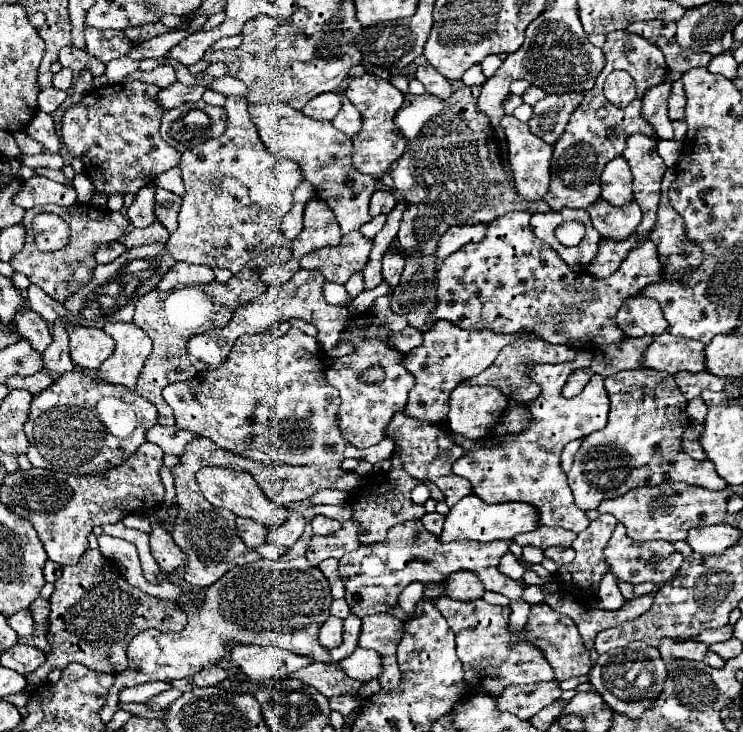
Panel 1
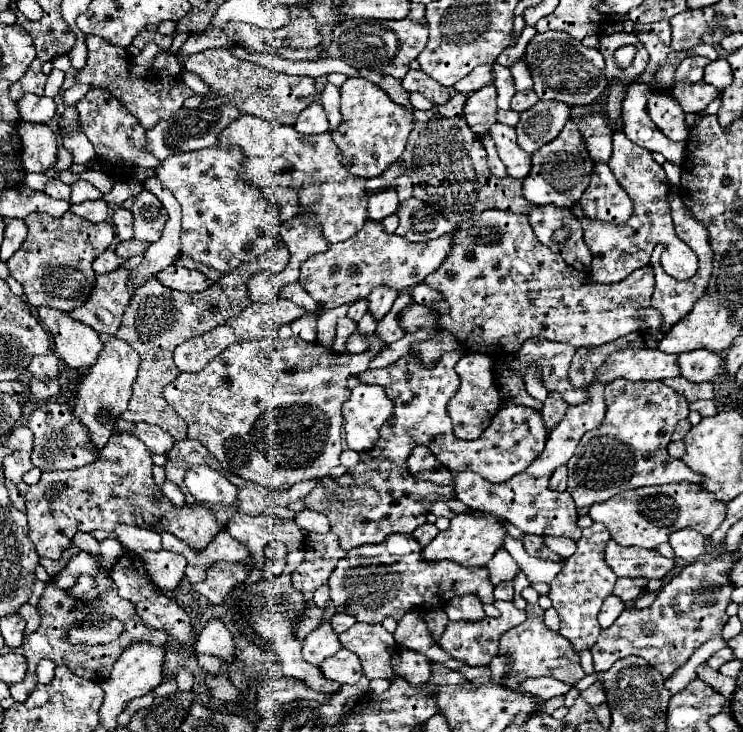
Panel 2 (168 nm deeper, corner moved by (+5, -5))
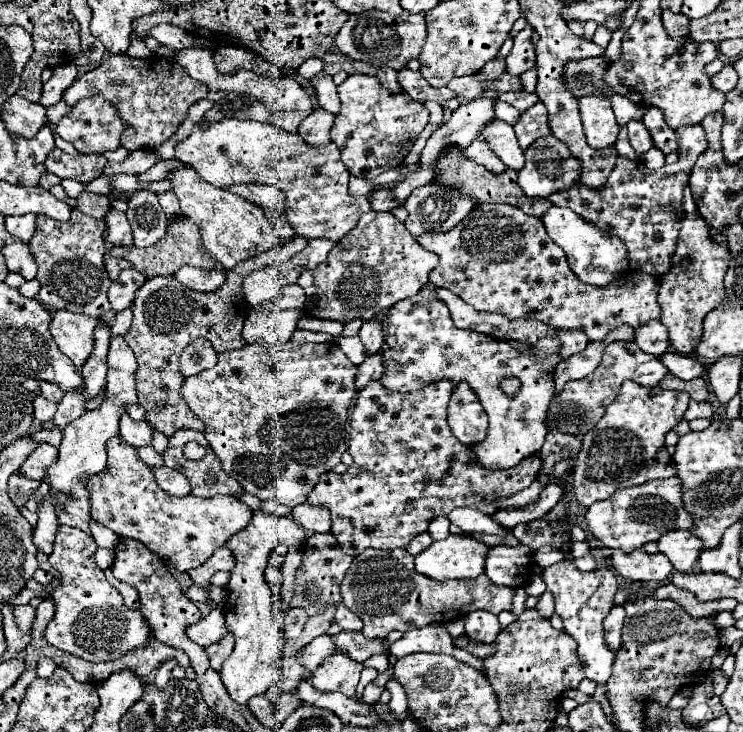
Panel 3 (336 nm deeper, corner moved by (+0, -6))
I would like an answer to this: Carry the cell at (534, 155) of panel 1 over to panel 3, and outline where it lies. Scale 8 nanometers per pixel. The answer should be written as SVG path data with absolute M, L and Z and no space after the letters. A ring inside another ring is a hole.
M492 120L484 130L482 130L482 136L486 138L488 146L492 146L492 152L496 156L500 156L500 160L520 172L524 168L524 152L522 148L518 146L518 140L514 136L514 128L502 120Z

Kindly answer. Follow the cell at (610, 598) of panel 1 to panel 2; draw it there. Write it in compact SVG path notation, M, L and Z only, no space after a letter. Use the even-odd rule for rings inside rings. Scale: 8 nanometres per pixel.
M609 595L609 597L603 601L603 605L601 605L599 625L601 625L603 629L605 629L605 627L611 627L623 609L625 609L625 603L623 603L619 597Z

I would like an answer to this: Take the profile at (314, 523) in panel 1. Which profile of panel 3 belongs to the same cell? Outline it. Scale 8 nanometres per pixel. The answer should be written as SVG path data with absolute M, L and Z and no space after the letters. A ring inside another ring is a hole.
M300 504L300 506L292 508L292 516L308 532L330 532L330 528L332 528L328 510L320 508L320 506Z

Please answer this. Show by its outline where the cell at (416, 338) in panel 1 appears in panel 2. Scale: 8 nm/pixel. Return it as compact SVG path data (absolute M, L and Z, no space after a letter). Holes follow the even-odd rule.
M375 333L361 337L369 343L369 349L361 355L333 353L329 347L307 343L299 337L239 341L211 359L199 373L179 373L177 379L165 387L165 399L177 415L187 421L187 437L203 443L225 471L271 491L283 491L299 481L325 477L329 469L339 465L343 451L341 405L351 395L347 393L347 377L365 371L371 359L385 349Z

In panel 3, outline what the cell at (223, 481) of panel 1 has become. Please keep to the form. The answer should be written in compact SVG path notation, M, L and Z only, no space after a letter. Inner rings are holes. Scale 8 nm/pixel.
M254 514L250 524L234 534L226 546L236 554L236 566L232 568L232 578L228 582L230 588L230 598L224 606L224 616L226 616L226 626L228 630L234 634L236 644L234 644L234 652L228 656L228 660L222 664L222 682L228 690L228 694L238 702L238 704L246 704L252 696L256 694L264 694L278 678L280 678L280 670L278 670L278 658L282 656L282 648L284 648L284 632L282 632L282 616L276 614L274 604L272 604L272 592L266 584L264 578L264 570L268 566L268 558L272 548L286 544L286 546L302 546L306 542L308 534L306 530L302 530L292 518L280 518L274 514Z

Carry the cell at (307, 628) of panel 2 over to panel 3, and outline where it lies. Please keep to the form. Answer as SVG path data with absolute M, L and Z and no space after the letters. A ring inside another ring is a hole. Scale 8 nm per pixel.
M292 608L292 610L286 614L286 618L284 618L284 636L286 636L288 640L300 636L306 620L308 620L308 614L306 614L302 608Z

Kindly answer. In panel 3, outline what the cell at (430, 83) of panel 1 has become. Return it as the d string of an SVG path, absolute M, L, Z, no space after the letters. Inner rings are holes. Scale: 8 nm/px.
M402 68L398 72L398 82L404 88L404 92L408 92L416 102L428 102L434 100L438 104L454 98L456 94L450 88L434 88L430 86L420 72L412 72L410 68Z

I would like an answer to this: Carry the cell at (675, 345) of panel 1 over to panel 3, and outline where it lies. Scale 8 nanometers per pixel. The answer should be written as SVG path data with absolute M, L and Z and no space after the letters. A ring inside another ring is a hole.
M612 342L604 350L604 358L600 366L590 374L588 378L582 380L572 380L564 386L564 392L558 394L548 410L548 428L556 426L558 430L564 430L568 434L582 436L588 430L596 426L596 422L602 418L606 406L616 398L620 384L624 380L633 380L642 386L658 386L658 382L668 376L666 366L658 356L642 352L634 342Z

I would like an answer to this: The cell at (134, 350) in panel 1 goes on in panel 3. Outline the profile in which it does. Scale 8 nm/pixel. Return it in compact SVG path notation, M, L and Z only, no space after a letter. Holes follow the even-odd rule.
M118 336L110 338L110 350L108 350L108 384L104 392L104 400L100 408L84 412L80 418L70 422L62 432L62 444L60 444L60 456L58 460L48 468L48 480L50 488L66 492L70 500L58 508L58 520L60 524L78 528L86 534L90 534L90 504L88 504L88 492L84 488L84 480L90 474L102 472L106 468L106 442L112 436L118 436L118 422L124 414L124 404L136 404L136 356L132 354L130 346Z

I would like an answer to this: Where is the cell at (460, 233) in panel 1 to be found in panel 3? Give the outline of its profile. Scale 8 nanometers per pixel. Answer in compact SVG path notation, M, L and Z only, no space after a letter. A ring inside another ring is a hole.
M372 210L330 250L328 258L316 270L306 270L298 278L298 284L306 292L304 312L338 322L374 318L396 302L418 294L436 266L438 256L422 248L402 222L390 212Z

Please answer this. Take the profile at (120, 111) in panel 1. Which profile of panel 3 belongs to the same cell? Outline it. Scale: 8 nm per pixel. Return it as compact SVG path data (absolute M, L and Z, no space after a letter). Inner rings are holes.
M88 96L76 102L74 110L64 116L58 122L58 136L72 142L80 152L92 154L92 152L106 152L106 150L118 150L120 148L120 136L126 130L126 122L122 120L120 112L114 104L110 104L104 96Z

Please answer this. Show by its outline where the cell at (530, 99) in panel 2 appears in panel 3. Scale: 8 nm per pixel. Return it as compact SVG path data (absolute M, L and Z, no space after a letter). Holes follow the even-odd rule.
M506 92L506 94L500 94L498 98L508 102L508 104L512 104L520 112L528 110L530 106L534 106L538 102L538 94L536 92L532 92L532 94L528 94L528 92Z

